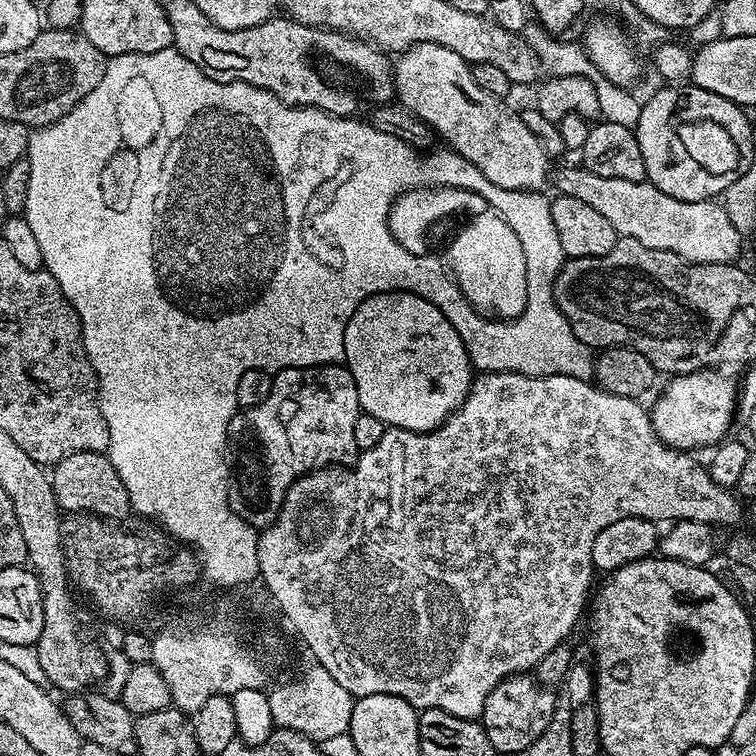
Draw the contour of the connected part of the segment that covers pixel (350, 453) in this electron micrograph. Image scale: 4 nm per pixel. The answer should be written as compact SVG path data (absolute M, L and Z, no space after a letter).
M321 364L318 368L282 368L275 373L270 386L270 394L266 402L258 402L253 408L241 408L233 416L228 427L228 459L230 461L230 475L228 477L228 505L234 510L234 514L242 517L247 524L257 530L263 530L273 524L282 510L282 502L290 490L290 486L298 477L312 472L315 468L327 468L329 466L351 466L355 464L358 449L354 442L354 422L360 417L360 403L358 402L358 386L354 386L354 378L346 366L340 364Z

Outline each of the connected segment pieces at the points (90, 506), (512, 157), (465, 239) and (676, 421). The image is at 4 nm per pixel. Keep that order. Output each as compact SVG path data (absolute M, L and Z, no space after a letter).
M75 452L62 458L50 472L52 489L56 502L68 514L91 514L113 522L123 521L124 515L129 515L132 503L128 497L126 486L122 486L122 478L118 478L118 470L114 470L112 461L102 452Z
M424 42L405 48L394 60L394 96L399 103L404 104L422 122L426 122L429 129L437 132L445 140L451 151L457 152L476 167L494 186L506 189L522 189L535 192L543 189L544 183L549 183L548 164L550 158L542 150L542 142L530 134L530 126L522 122L522 118L515 111L508 112L508 108L497 97L486 94L474 82L472 69L468 61L464 60L454 50L446 50L446 46L438 46L434 42Z
M492 209L471 217L450 246L450 265L456 284L472 307L495 319L516 319L526 306L528 271L518 234Z
M706 368L703 372L688 372L684 376L673 375L672 380L660 392L660 397L650 404L650 415L656 436L672 448L681 450L711 449L729 435L728 427L732 424L732 415L738 412L738 384L730 377L723 376L723 371Z

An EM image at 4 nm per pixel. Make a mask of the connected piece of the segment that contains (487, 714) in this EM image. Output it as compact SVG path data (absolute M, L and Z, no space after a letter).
M528 674L507 676L505 680L498 682L498 686L490 690L490 698L486 698L486 706L478 717L479 723L486 730L486 738L490 738L496 753L518 754L538 742L546 726L550 726L556 709L556 697L557 693L551 687L538 683Z

